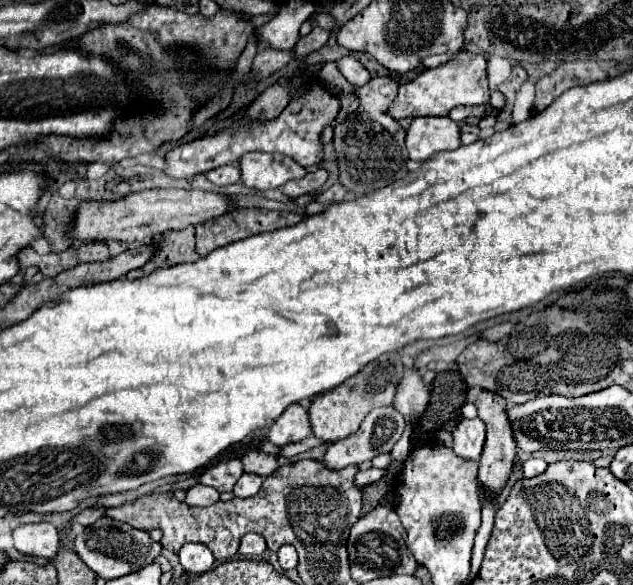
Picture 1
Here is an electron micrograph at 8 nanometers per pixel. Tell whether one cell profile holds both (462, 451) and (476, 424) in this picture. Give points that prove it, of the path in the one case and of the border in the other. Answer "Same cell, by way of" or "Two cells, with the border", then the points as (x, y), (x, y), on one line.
Same cell, by way of (474, 450), (479, 440)

